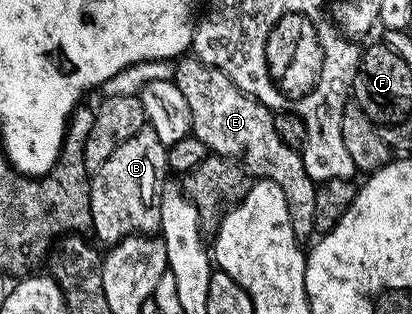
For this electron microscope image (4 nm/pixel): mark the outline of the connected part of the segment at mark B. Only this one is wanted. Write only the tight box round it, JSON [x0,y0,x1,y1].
[91,126,168,245]

